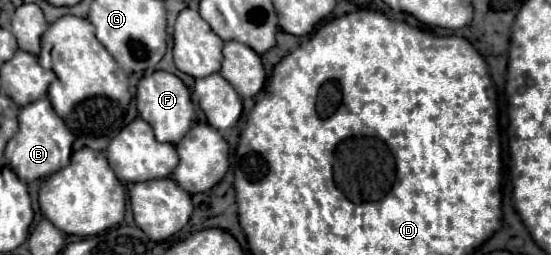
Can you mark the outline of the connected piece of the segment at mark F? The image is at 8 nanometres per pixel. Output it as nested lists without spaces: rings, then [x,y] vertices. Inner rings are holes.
[[[155,70],[153,74],[143,76],[137,84],[137,94],[135,96],[137,96],[139,116],[153,126],[155,138],[159,142],[177,144],[187,134],[187,128],[191,128],[193,118],[195,118],[195,108],[193,108],[193,102],[191,102],[191,94],[189,94],[189,88],[175,74]]]

